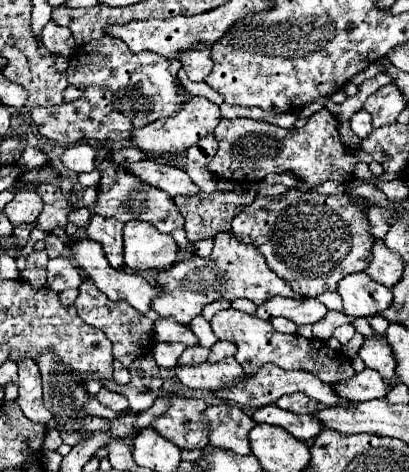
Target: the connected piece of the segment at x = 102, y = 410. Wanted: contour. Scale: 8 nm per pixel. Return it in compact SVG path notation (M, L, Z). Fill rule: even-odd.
M91 396L91 400L89 400L89 404L85 406L85 410L87 410L89 414L93 414L93 416L103 416L103 418L109 418L109 420L120 418L118 412L109 410L109 408L105 408L105 406L101 406L101 404L95 400L95 396Z

